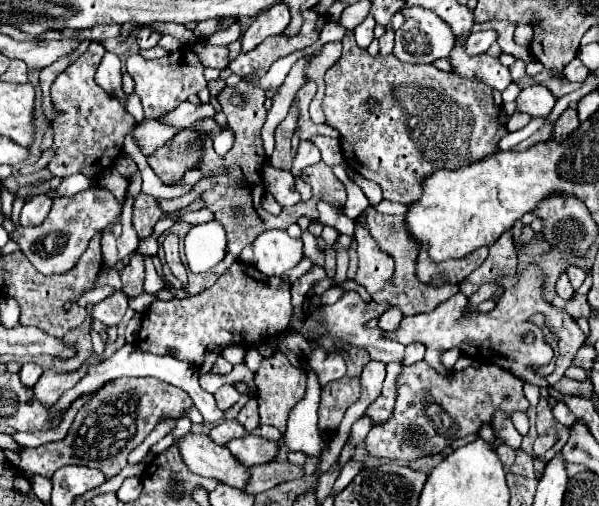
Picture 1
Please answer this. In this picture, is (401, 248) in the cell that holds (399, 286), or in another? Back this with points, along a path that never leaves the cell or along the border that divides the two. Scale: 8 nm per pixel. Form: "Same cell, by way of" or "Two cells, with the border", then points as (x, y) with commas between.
Same cell, by way of (404, 267)

